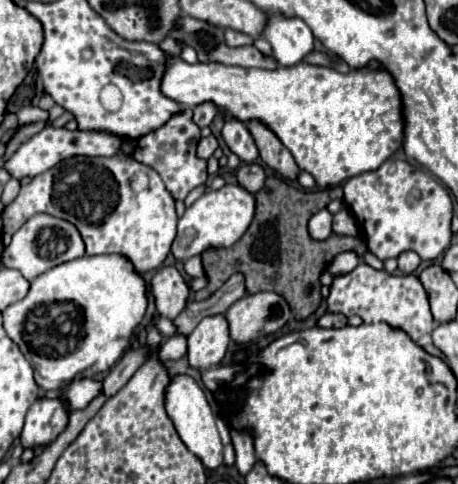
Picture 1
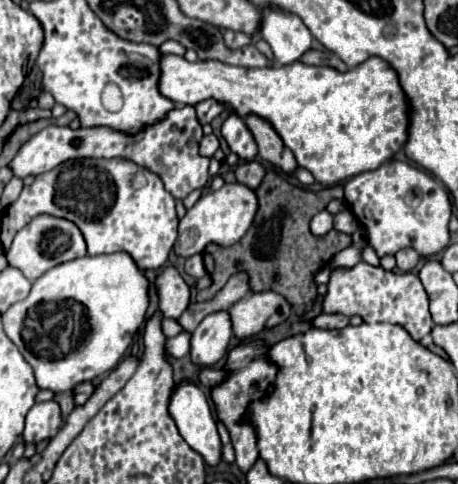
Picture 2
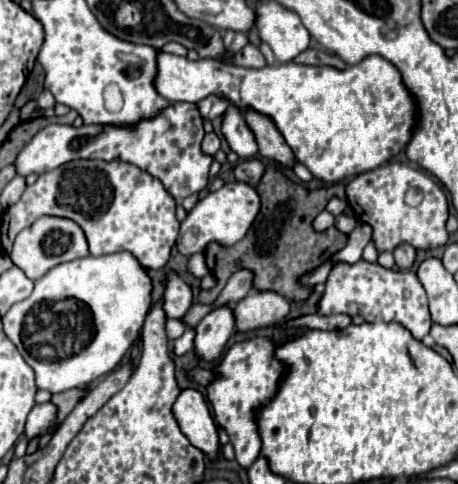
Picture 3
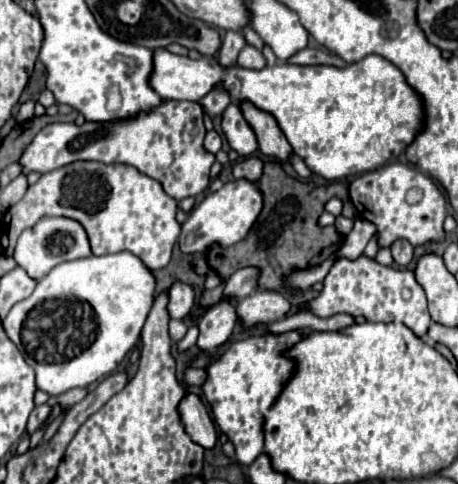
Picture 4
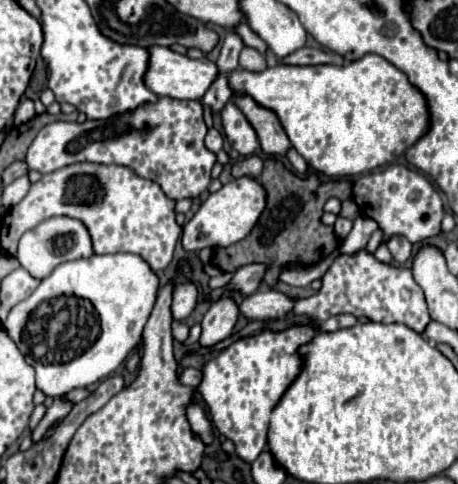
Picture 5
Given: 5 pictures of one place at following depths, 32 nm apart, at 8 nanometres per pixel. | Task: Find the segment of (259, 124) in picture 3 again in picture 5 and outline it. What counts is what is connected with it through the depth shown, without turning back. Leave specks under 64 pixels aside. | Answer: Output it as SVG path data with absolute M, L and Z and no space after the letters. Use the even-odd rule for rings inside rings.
M234 96L234 104L244 112L248 122L254 126L262 150L266 154L284 156L290 144L278 116L268 108L260 108L260 104L256 104L250 96Z

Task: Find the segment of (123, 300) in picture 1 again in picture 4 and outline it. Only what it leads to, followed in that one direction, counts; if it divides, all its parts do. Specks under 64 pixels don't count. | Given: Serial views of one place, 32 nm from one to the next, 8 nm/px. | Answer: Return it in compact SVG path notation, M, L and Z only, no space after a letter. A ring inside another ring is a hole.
M130 252L88 256L52 268L52 272L38 282L32 296L12 306L2 324L24 360L36 370L36 386L50 396L58 396L78 386L86 388L118 370L118 364L140 340L142 326L154 304L154 292L156 278L146 264L140 264L138 256Z

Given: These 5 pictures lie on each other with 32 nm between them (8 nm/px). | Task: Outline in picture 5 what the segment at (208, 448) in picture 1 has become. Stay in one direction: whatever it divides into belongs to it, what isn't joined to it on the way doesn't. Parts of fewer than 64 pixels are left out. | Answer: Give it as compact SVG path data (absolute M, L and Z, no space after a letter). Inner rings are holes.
M192 404L186 410L186 416L192 426L192 432L196 432L204 444L210 444L212 442L212 428L210 428L210 420L206 418L204 408L200 404Z

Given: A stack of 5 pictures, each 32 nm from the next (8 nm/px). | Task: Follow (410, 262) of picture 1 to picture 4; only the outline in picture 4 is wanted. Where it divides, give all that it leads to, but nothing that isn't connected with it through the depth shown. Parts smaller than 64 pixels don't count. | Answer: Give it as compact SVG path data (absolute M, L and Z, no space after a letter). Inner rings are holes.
M396 240L396 244L392 244L390 252L394 256L394 262L400 266L406 266L412 260L412 244L408 244L408 240Z

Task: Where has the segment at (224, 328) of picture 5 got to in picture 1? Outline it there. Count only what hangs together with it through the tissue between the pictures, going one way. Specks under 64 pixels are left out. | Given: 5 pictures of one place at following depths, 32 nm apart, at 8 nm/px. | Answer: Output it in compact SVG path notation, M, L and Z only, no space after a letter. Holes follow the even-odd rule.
M224 314L206 316L188 336L190 366L206 370L220 364L226 356L228 344L230 344L228 320L224 320Z

